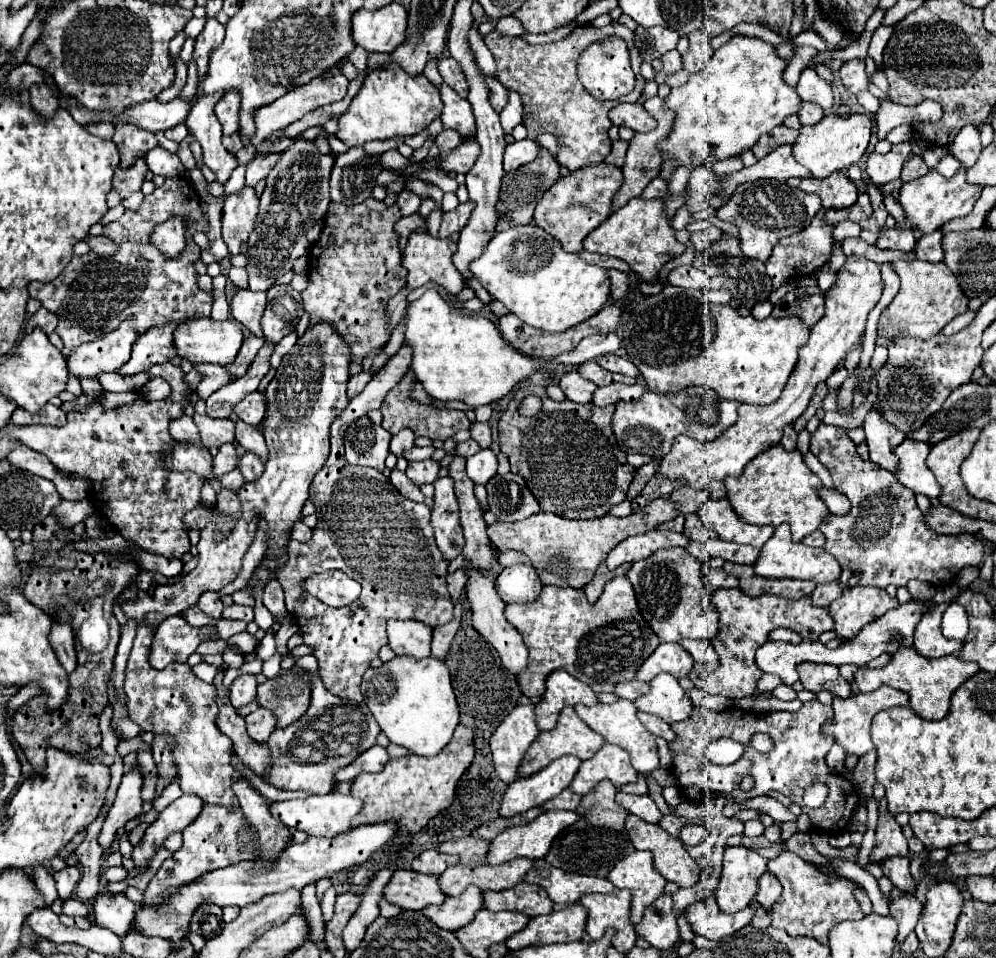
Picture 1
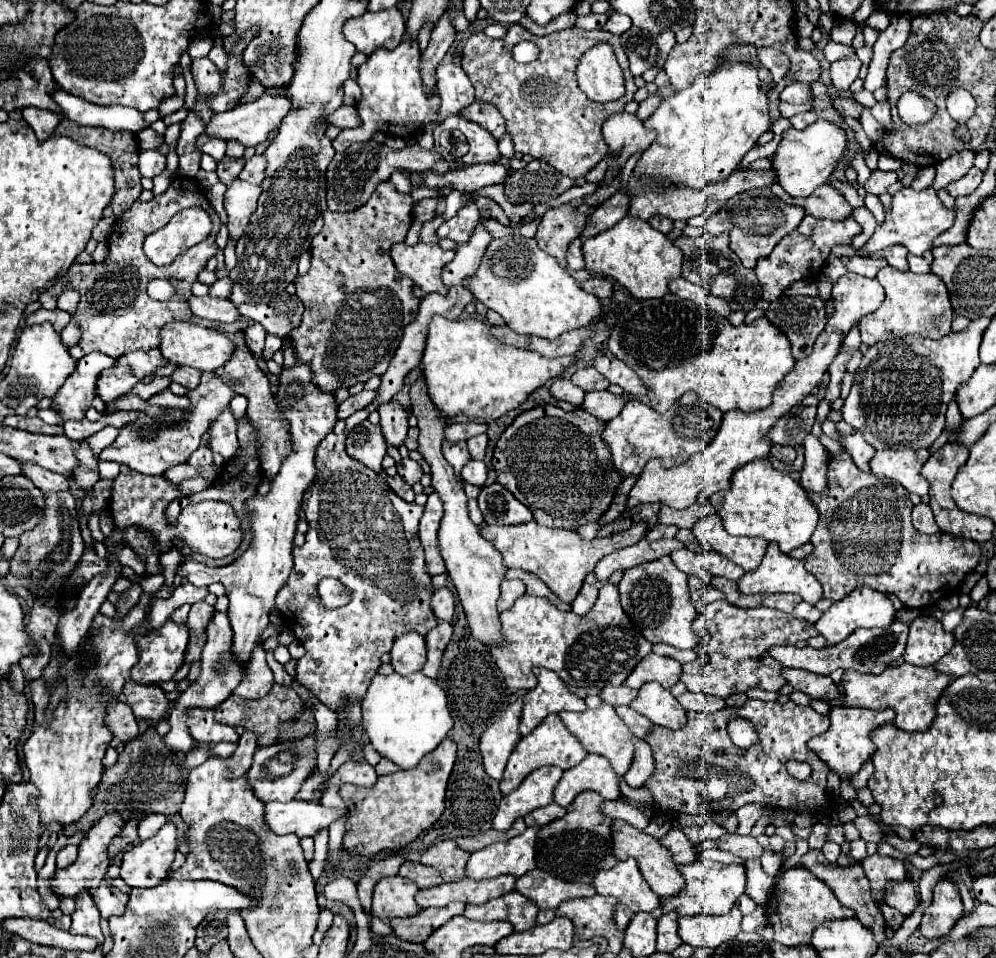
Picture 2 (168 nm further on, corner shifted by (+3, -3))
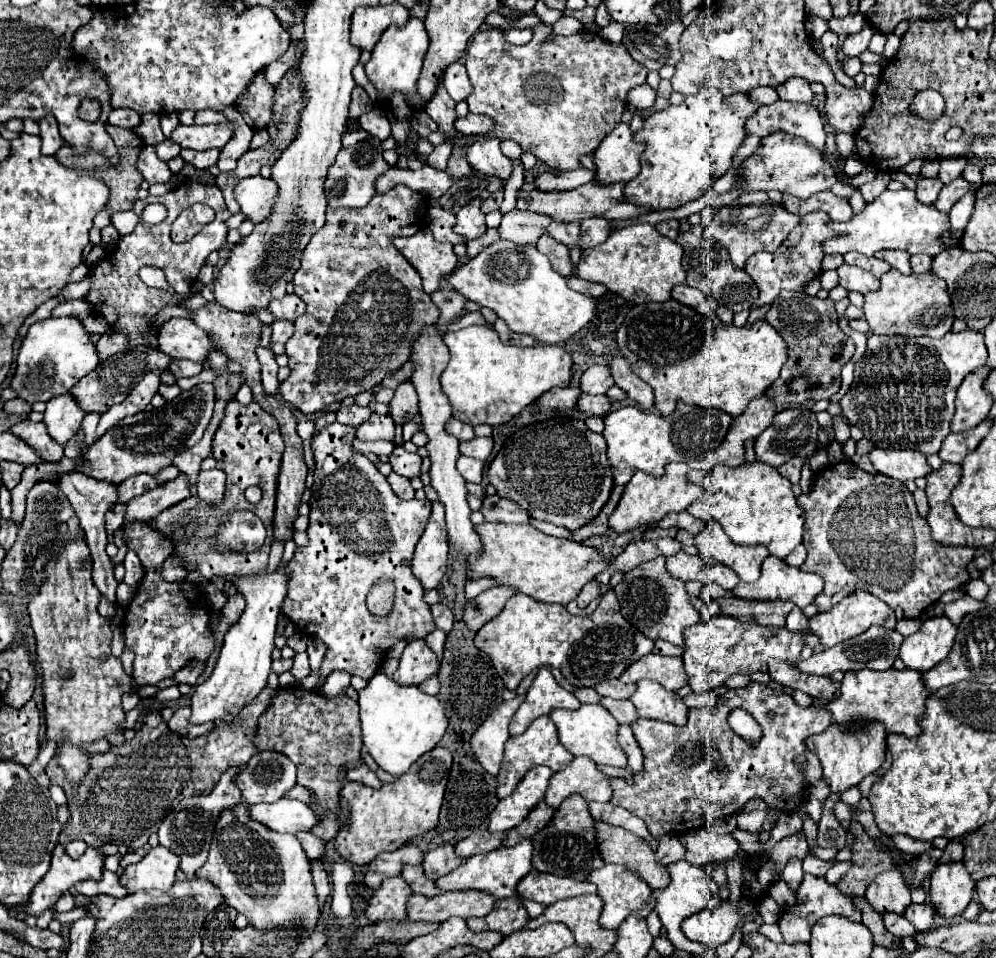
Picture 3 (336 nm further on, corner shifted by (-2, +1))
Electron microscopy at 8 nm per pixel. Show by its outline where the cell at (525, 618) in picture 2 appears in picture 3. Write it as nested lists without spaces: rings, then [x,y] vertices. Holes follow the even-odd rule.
[[[614,590],[602,594],[598,608],[588,616],[572,616],[560,604],[516,594],[506,602],[502,614],[476,632],[474,642],[490,656],[508,690],[516,690],[518,684],[540,666],[558,668],[572,686],[596,686],[602,680],[620,678],[628,666],[654,650],[654,642],[620,614]]]

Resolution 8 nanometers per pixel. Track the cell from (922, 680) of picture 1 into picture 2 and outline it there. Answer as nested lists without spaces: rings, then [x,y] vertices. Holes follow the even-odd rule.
[[[911,664],[889,666],[877,676],[847,670],[841,678],[843,692],[845,692],[843,704],[871,708],[871,710],[891,708],[895,712],[897,728],[901,728],[905,732],[925,732],[933,724],[935,702],[949,682],[951,682],[951,678],[935,672],[933,666],[927,666],[927,668],[919,668],[919,666],[911,666]]]

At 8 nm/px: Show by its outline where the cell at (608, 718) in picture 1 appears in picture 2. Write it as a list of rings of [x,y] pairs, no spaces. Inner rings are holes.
[[[601,704],[599,708],[595,710],[585,710],[585,712],[559,712],[559,718],[563,720],[563,724],[567,726],[567,730],[581,742],[581,746],[589,752],[589,754],[599,754],[599,756],[605,756],[611,764],[611,768],[623,776],[629,766],[631,766],[631,760],[633,760],[633,744],[631,744],[631,738],[633,734],[629,732],[629,728],[621,722],[621,718],[617,716],[615,708],[609,706],[609,704]]]

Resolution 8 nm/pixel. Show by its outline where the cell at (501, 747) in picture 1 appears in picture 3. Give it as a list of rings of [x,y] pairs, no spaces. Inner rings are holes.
[[[516,696],[516,698],[500,704],[472,736],[472,750],[478,758],[478,762],[482,762],[484,770],[494,776],[500,772],[504,748],[510,738],[508,724],[522,702],[524,702],[524,696]]]

